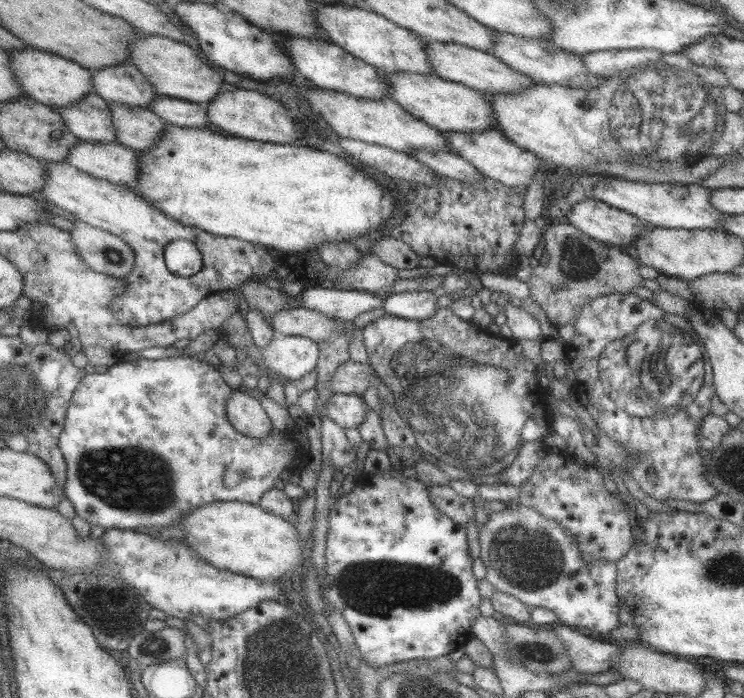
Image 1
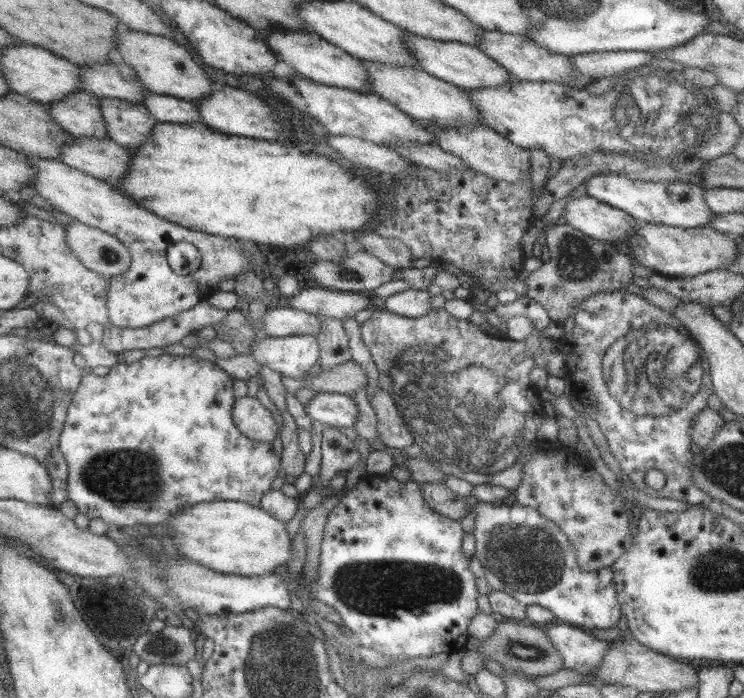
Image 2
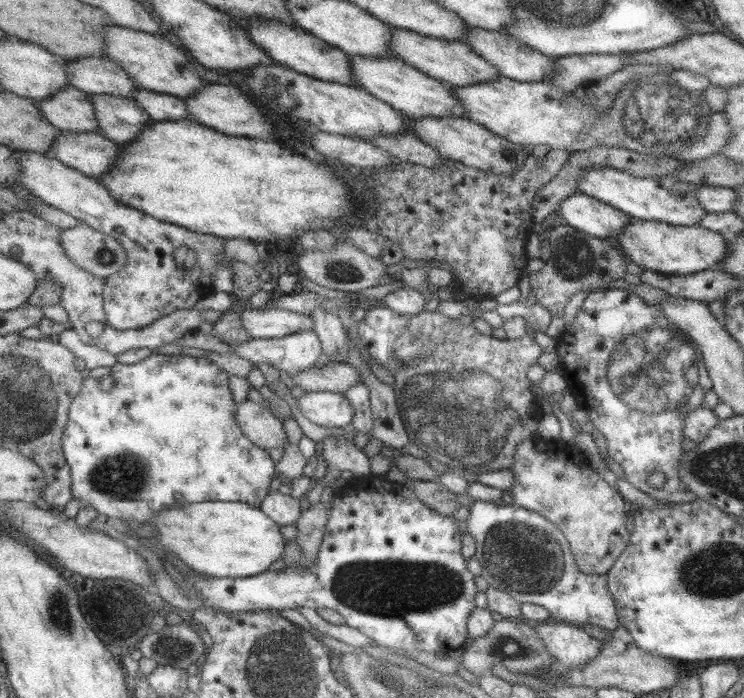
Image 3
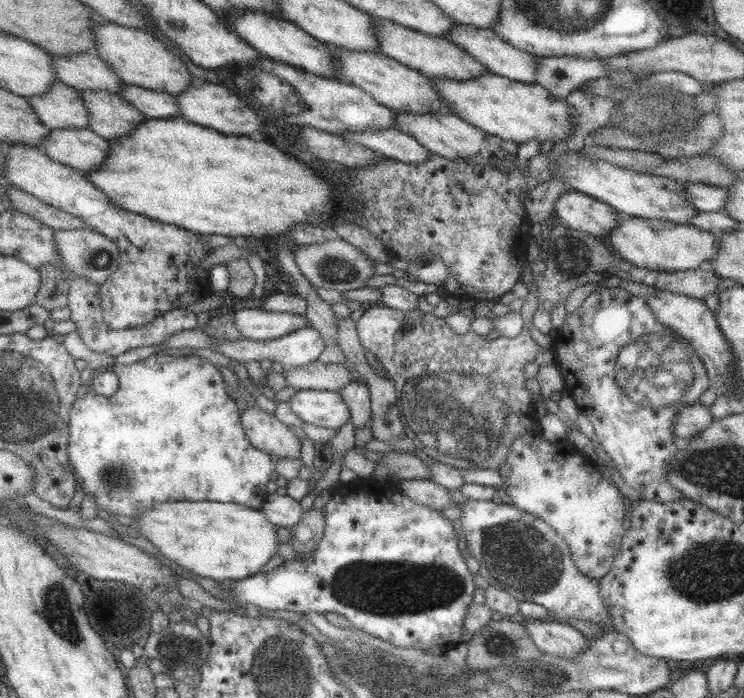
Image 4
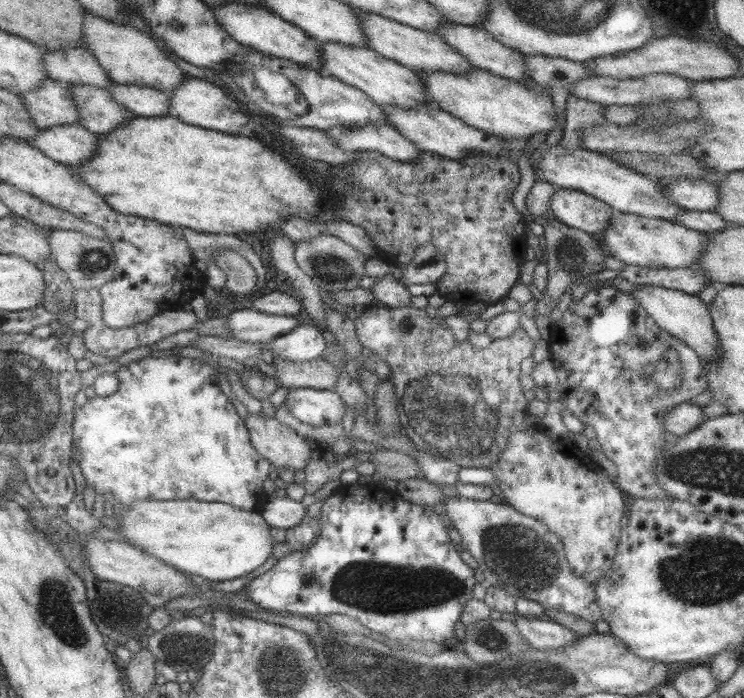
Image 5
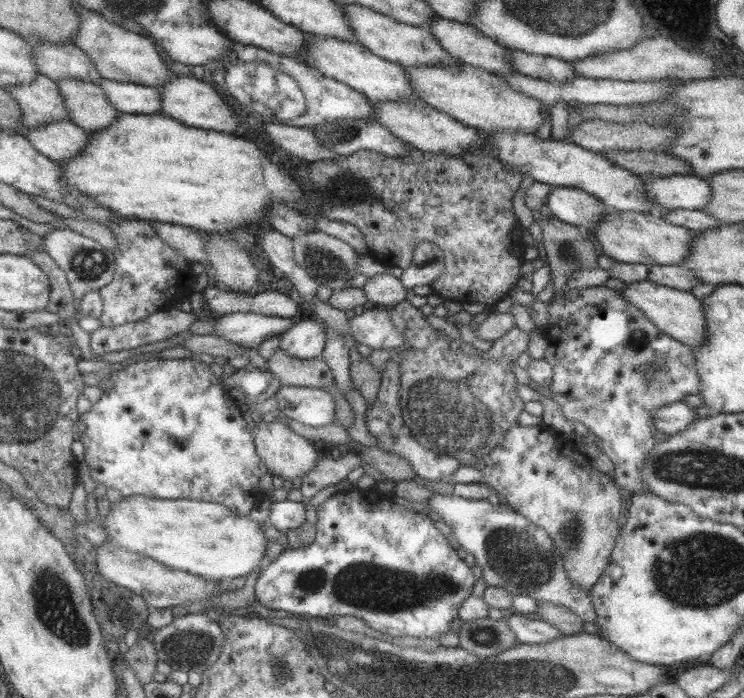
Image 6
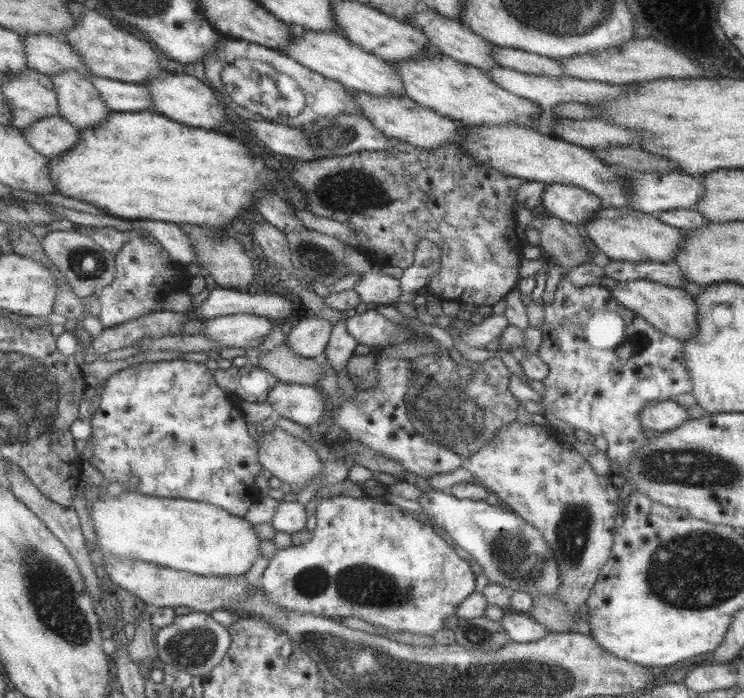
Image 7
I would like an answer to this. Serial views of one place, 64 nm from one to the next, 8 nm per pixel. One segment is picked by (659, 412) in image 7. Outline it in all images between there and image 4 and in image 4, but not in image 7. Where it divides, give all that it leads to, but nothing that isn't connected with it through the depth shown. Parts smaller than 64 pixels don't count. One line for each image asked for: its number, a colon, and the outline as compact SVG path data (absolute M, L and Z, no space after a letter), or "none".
4: M699 402L687 404L673 418L673 434L683 440L689 440L697 436L699 432L703 432L711 422L713 418L709 416L707 406L701 406Z
5: M693 402L677 404L673 410L667 410L663 414L663 430L673 436L685 436L693 428L697 428L707 416L701 416L701 406L695 406Z
6: M671 402L651 412L651 424L655 430L663 434L677 434L683 432L695 418L695 408L689 408L685 402Z

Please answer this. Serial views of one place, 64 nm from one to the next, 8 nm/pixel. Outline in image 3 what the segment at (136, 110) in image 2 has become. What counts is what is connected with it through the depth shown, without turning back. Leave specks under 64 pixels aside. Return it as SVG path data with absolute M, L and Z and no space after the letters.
M91 94L89 96L95 120L97 134L109 138L115 144L129 144L137 134L151 122L149 114L133 98L109 96L109 94Z

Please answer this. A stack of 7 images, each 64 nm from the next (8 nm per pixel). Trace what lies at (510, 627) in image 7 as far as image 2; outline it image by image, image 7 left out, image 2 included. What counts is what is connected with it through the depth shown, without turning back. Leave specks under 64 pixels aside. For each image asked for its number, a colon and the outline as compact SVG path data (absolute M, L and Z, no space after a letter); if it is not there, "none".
2: M545 624L543 634L561 654L563 668L569 668L577 674L587 674L597 664L601 664L605 652L609 650L609 642L597 640L583 628L573 628L569 624Z
3: M535 622L531 624L537 632L547 654L553 656L561 666L581 666L589 662L601 650L601 642L589 636L583 628L565 622Z
4: M523 620L523 626L541 650L541 654L571 658L577 656L585 646L587 638L565 622L543 622L543 620Z
5: M519 616L513 624L515 624L517 632L521 634L521 638L527 640L531 644L531 648L537 648L537 650L559 648L559 646L565 646L577 638L575 632L569 632L561 624L549 622L549 620Z
6: M523 614L509 616L507 626L519 644L543 644L561 636L561 632L555 626Z

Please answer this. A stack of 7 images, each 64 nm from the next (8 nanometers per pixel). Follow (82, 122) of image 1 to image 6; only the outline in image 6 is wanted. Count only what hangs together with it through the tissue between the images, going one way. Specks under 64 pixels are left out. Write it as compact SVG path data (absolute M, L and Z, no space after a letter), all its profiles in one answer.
M37 74L35 80L31 80L29 84L7 86L7 92L9 96L13 96L21 110L19 124L25 130L49 124L53 120L69 118L57 82L43 74Z

